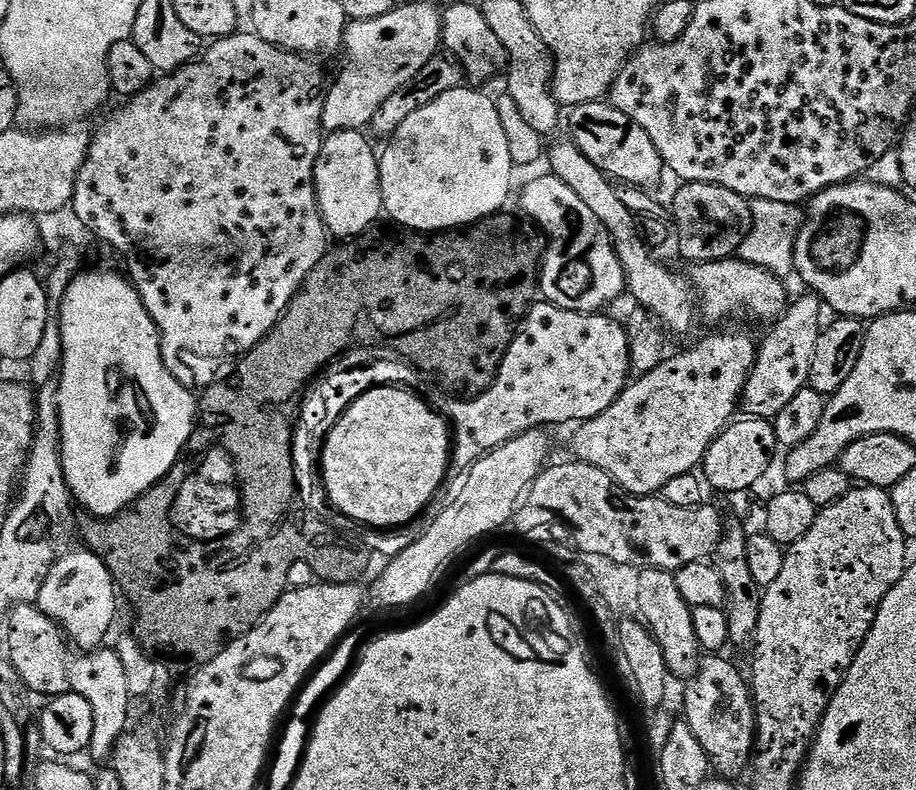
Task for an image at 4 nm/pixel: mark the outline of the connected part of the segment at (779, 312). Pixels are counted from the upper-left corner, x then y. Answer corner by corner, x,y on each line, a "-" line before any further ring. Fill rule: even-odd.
739,258
706,261
697,263
692,269
690,283
698,301
698,312
712,326
720,326
723,320
728,320
732,312
745,312
756,320
775,322
784,315
785,308
790,303
790,295
784,289
785,281
781,277
770,274
753,264
747,264

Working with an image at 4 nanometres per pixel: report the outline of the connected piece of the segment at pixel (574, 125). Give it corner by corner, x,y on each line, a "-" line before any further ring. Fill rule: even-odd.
595,100
580,104
577,108
571,109
566,116
566,128
570,133
573,144
586,154
586,158
593,160
598,170
614,174
615,179
625,184
637,186
649,186
660,180
660,172
665,171
664,160
658,154
654,142
650,142
650,134
638,126
622,110
618,110
610,102
-
596,140
600,140
596,144

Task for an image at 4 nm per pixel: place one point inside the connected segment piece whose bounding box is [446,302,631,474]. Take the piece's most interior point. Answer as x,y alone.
563,365

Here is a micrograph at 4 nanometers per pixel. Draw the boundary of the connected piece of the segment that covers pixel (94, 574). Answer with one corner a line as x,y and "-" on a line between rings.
80,546
80,549
78,549
77,552
65,551
56,560
56,563
53,564
52,569
50,570
50,574
46,574
46,582
42,582
42,590
38,594
38,598
36,599
34,604
37,608
39,608
42,614
48,616
59,626
65,637
67,637
67,639
71,641
71,643
75,645
75,647
79,649
81,653
91,654
105,643
103,642
103,640
107,638
108,631
111,630
112,623
114,623
116,620
116,596
118,600
118,589
116,587
116,583
114,583
112,580
110,570
107,568
107,566
104,565
104,557
95,556
94,553
88,551
87,547

